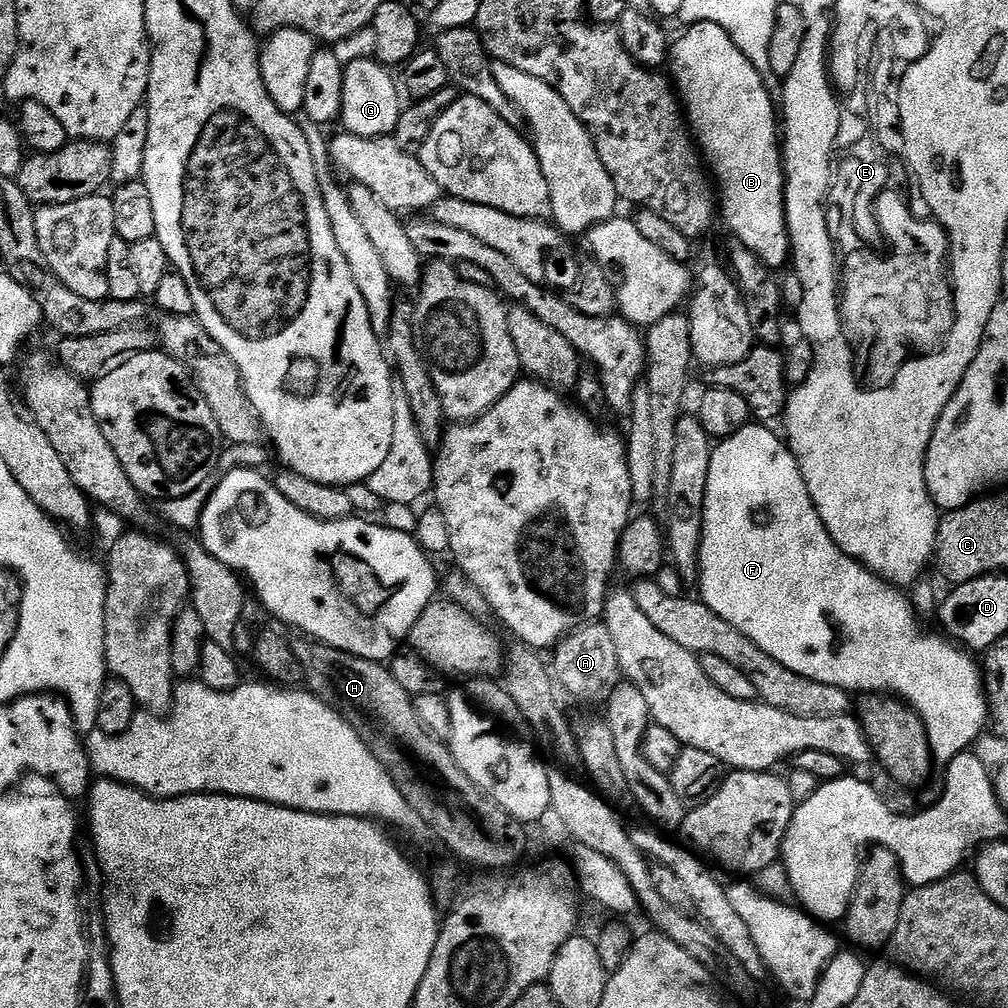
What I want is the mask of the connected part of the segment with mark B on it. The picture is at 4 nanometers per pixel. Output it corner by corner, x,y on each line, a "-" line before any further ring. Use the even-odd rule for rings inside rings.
693,24
683,31
684,36
677,40
675,37
670,44
670,76
694,143
718,185
718,208
722,220
724,216
739,244
758,254
767,268
780,270
784,263
789,263
792,243
784,209
784,158
782,136
778,131
778,108
772,105
775,104
774,97
764,85
764,77
750,66
750,58
734,46
722,26

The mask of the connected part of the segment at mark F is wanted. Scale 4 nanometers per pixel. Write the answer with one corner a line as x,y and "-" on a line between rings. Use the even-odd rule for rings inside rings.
749,422
738,434
727,436
712,449
712,479
706,486
706,502
704,503
704,525
700,539
700,571
698,573
699,595
706,606
718,614
718,618
726,618
730,626
734,626
754,646
758,646
770,658
782,662
794,674
802,674
802,678
810,678
814,682
822,682
826,686
838,686
849,694
891,694
911,706
922,718
928,731
928,741
932,747
933,757
937,761
947,762
958,754
969,751
976,740
986,732
989,723
989,702
985,696
985,687
981,669
971,655
959,644
943,634
927,636
925,625
916,619
909,597
901,589
887,584
880,577
868,571
864,565
850,558
836,545
834,538
826,530
814,502
810,498
810,490
802,478
802,470
794,458
791,447
784,444
771,432
771,427
760,422

